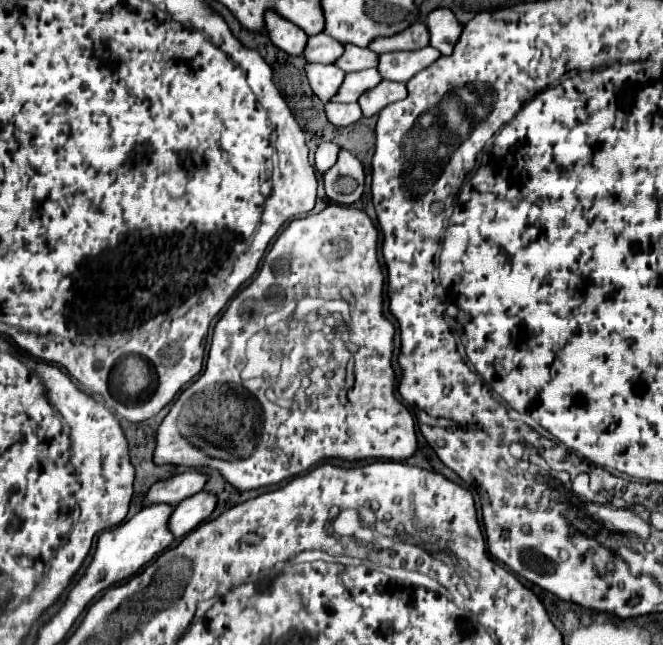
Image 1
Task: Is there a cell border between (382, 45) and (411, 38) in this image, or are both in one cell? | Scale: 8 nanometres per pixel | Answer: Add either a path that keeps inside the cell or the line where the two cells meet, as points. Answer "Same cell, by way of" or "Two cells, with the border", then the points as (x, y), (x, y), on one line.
Same cell, by way of (396, 44)

